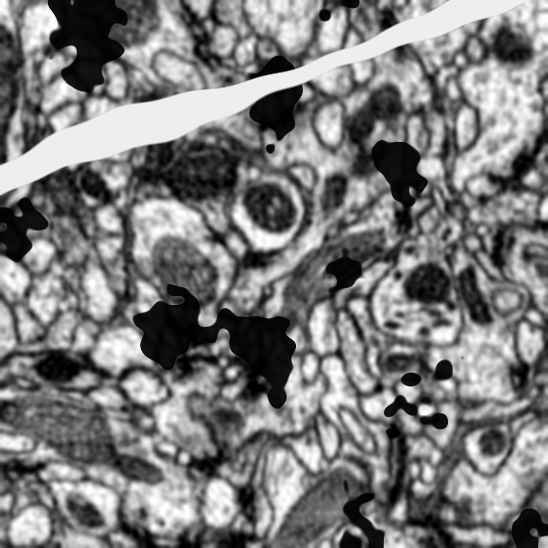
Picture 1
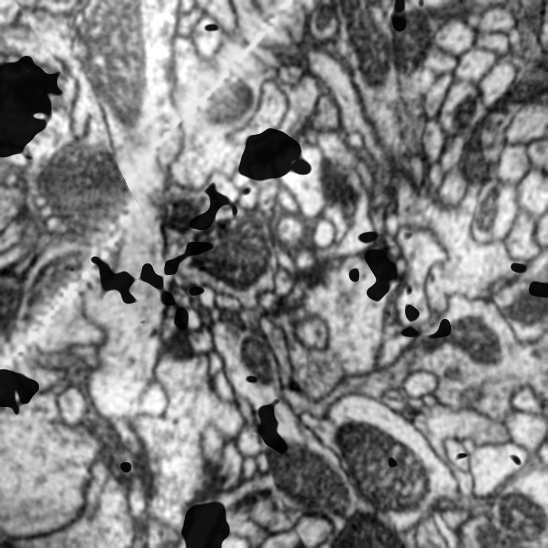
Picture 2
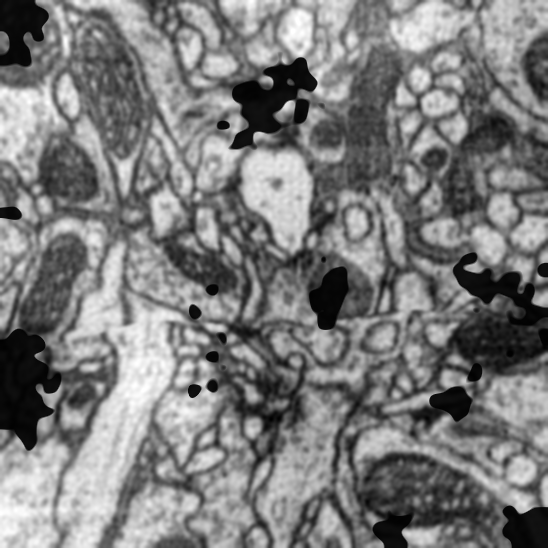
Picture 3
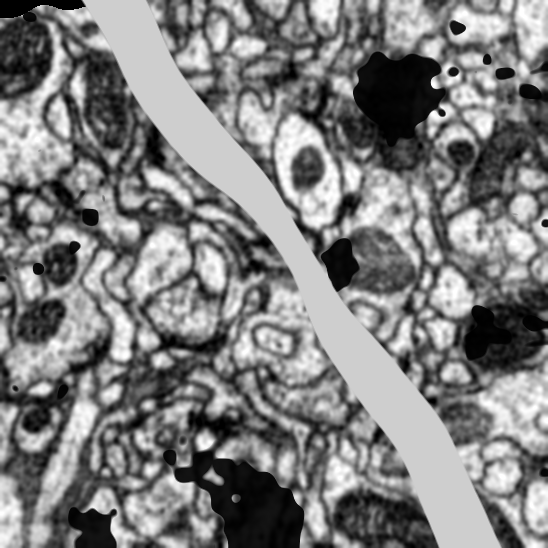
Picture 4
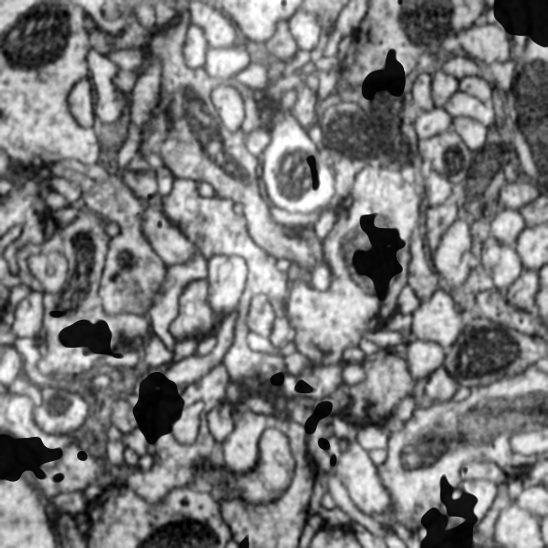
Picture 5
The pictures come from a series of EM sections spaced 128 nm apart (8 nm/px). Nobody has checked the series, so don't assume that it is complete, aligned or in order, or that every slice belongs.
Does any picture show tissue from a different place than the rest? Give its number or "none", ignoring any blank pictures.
none

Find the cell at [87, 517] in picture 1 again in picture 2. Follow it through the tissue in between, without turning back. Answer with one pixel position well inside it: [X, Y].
[491, 465]

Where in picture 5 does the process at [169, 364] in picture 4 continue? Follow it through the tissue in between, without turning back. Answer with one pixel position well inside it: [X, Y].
[156, 355]

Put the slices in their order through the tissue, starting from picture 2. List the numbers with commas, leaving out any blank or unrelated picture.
2, 3, 4, 5, 1

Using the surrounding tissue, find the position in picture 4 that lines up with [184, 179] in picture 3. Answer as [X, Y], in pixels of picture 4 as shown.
[184, 192]

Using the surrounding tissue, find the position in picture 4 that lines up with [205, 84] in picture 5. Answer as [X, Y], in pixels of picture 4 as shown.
[222, 73]

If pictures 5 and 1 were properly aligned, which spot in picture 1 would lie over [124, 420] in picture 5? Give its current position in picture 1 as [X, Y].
[423, 450]

